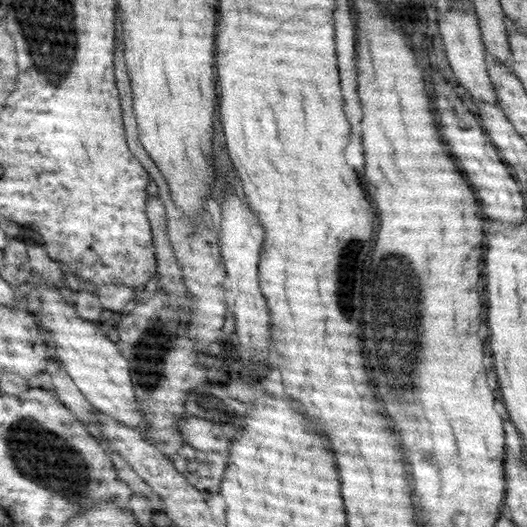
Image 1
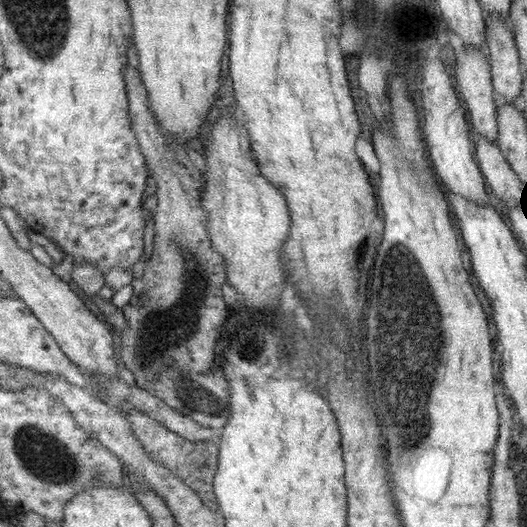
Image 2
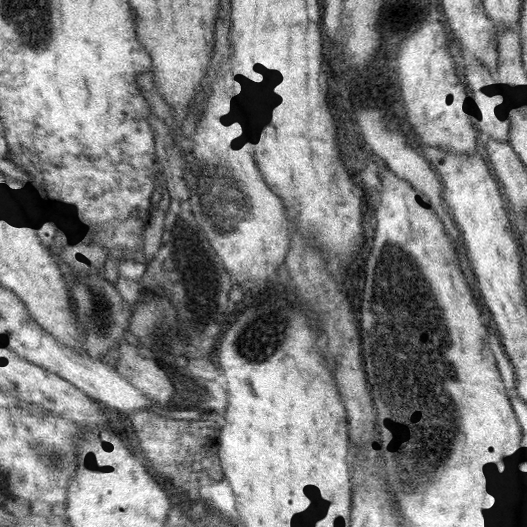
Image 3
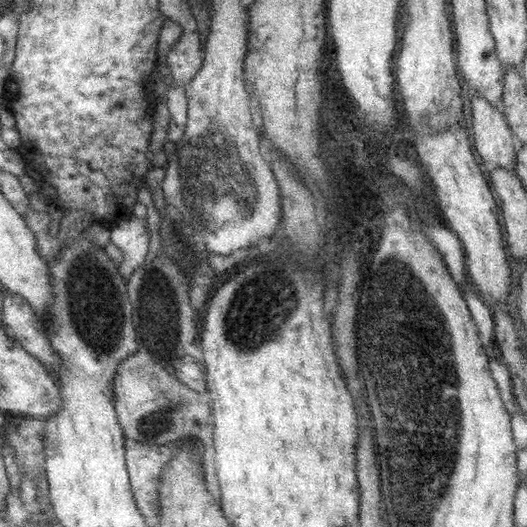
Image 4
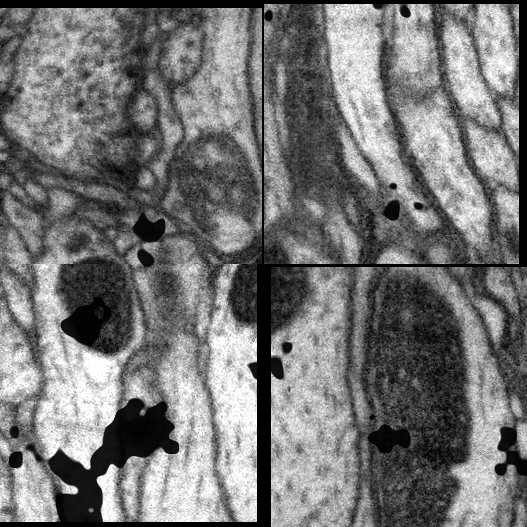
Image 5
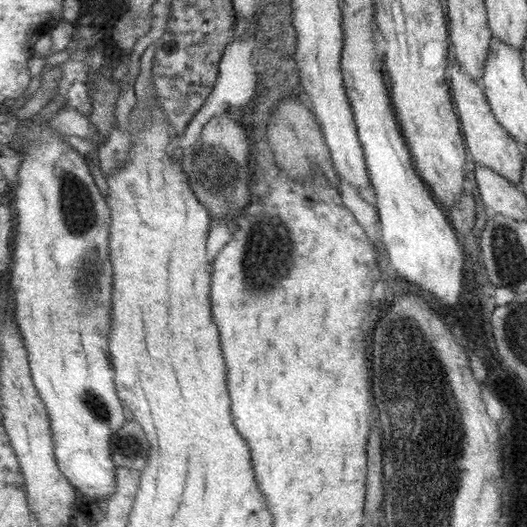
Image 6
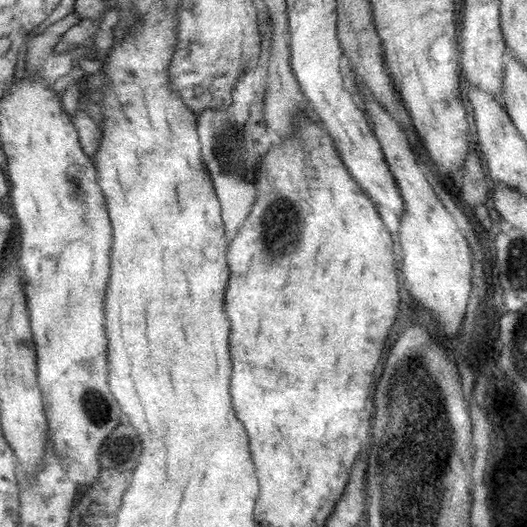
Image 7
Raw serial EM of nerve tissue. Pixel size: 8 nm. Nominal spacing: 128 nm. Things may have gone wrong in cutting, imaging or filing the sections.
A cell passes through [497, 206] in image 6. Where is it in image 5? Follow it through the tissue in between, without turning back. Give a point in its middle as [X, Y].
[493, 158]

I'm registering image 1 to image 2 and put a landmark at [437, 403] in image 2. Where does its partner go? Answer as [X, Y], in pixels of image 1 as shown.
[440, 412]

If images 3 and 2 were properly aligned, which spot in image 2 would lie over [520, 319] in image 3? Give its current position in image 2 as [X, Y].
[515, 306]

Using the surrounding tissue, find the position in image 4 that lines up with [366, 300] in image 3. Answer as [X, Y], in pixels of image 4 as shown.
[362, 296]

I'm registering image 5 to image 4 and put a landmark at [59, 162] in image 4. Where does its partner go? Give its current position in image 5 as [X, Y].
[52, 170]

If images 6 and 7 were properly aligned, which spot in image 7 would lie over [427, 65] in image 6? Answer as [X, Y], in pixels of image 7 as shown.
[436, 59]

